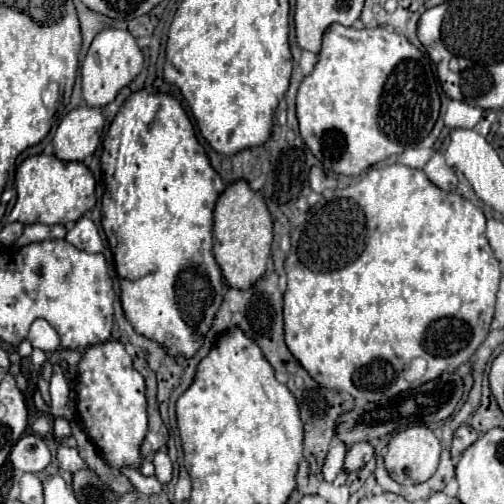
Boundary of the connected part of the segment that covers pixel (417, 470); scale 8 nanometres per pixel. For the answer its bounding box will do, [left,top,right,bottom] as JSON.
[384,426,440,484]

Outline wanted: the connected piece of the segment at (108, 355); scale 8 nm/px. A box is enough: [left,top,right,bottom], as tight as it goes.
[76,340,148,468]

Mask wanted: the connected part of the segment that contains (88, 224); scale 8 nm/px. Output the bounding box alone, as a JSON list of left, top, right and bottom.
[66,216,104,252]

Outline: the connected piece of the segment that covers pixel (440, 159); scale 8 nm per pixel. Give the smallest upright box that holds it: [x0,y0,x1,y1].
[424,152,458,190]

